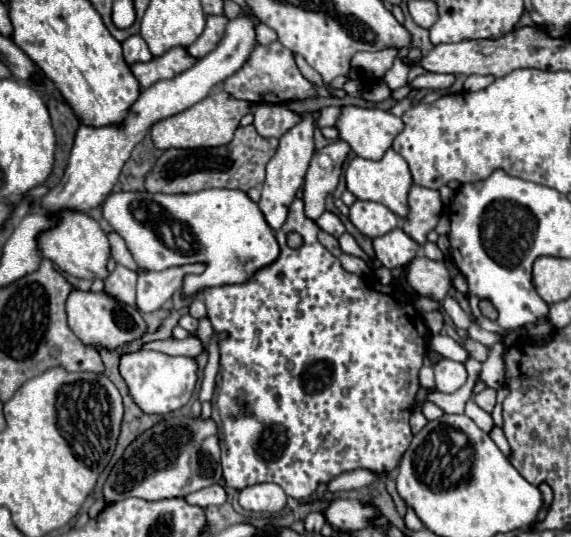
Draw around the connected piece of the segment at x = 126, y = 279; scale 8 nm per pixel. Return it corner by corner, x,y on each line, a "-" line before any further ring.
119,264
105,280
105,292
109,292
111,296
115,296
125,304
135,304
135,286
137,286
137,272
123,268

